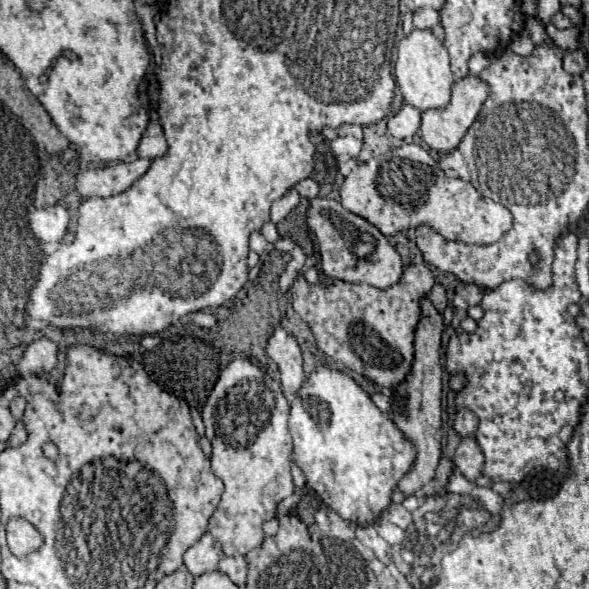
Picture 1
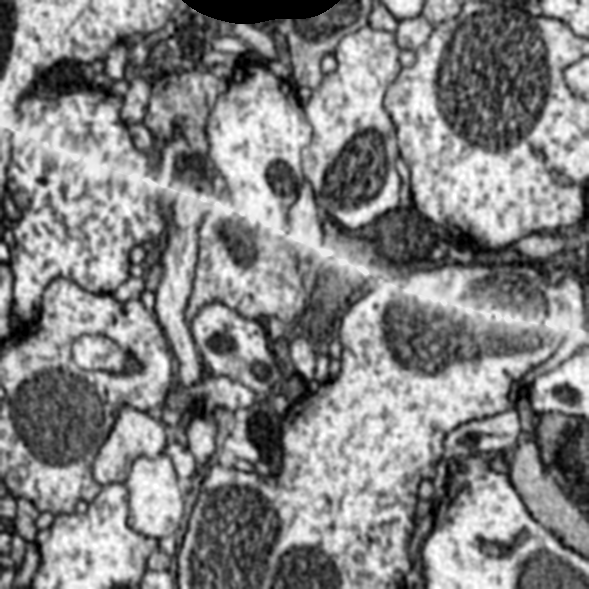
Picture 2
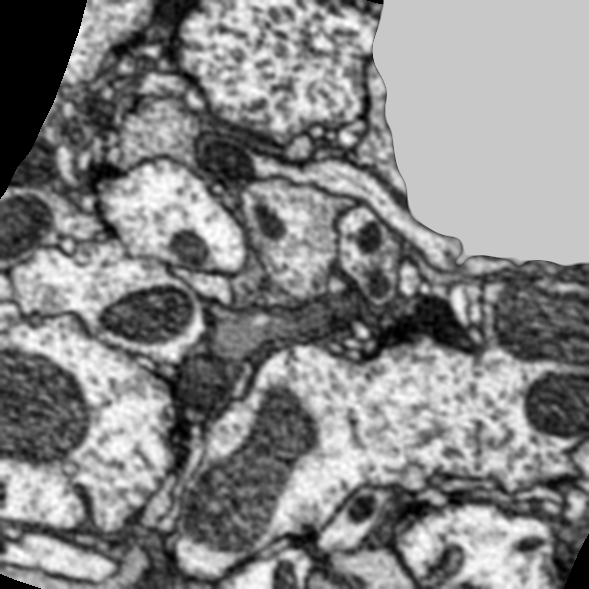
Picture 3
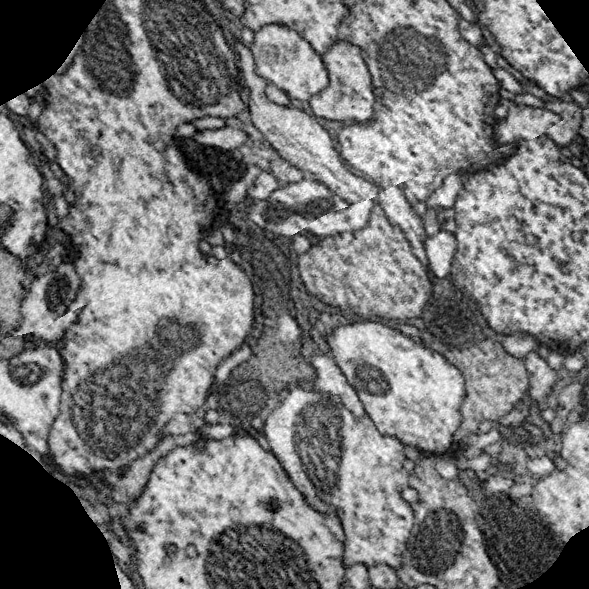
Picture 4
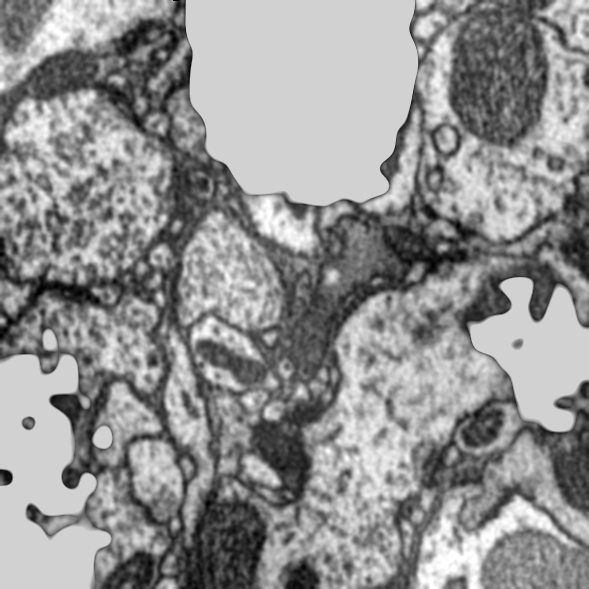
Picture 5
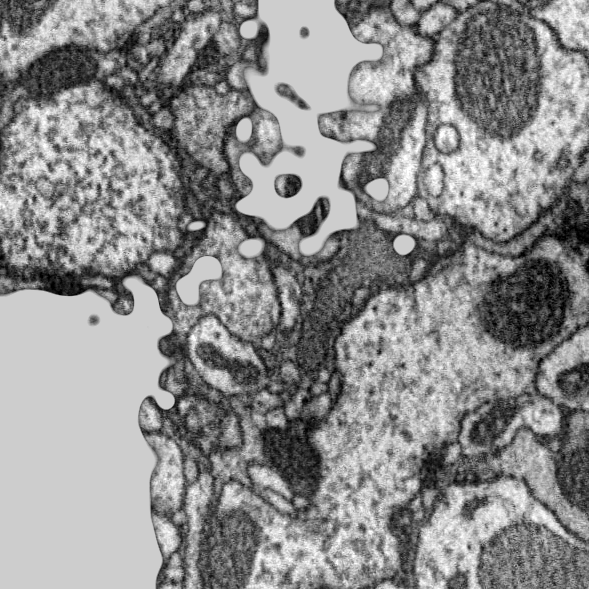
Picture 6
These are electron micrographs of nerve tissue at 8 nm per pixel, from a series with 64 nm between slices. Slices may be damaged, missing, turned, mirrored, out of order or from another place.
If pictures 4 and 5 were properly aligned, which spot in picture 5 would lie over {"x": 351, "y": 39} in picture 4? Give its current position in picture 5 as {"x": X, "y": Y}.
{"x": 89, "y": 466}

